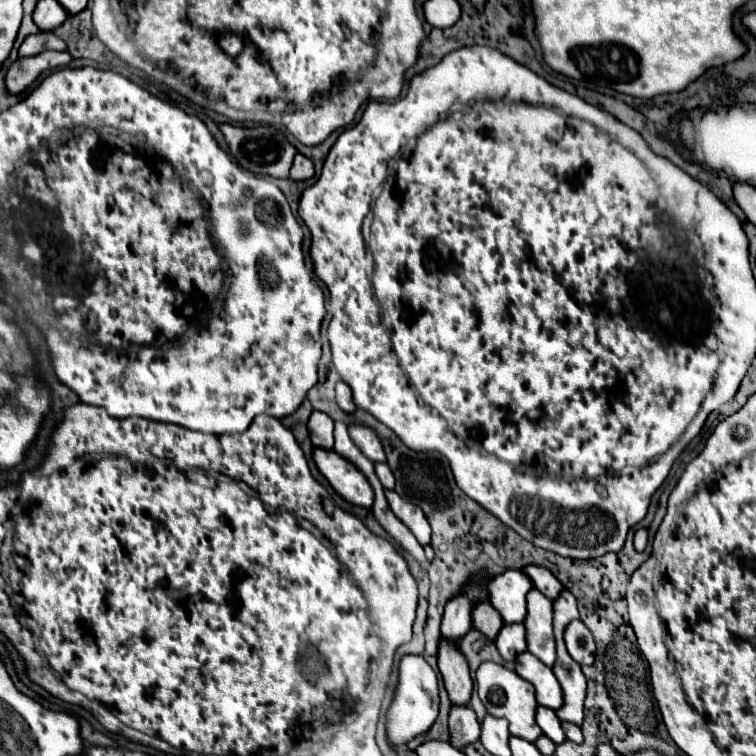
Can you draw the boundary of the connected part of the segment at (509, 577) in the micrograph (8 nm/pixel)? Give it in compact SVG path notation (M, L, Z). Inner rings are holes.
M507 571L489 583L489 603L501 613L505 623L511 619L525 619L527 615L527 593L533 583L523 571Z

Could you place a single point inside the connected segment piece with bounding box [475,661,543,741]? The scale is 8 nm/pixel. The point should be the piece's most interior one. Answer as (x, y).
(504, 693)

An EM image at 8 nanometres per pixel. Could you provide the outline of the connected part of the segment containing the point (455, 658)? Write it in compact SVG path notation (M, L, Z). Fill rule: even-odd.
M441 637L437 661L439 661L439 671L451 703L467 705L473 691L473 681L469 675L467 659L463 657L463 653L459 653L459 643Z

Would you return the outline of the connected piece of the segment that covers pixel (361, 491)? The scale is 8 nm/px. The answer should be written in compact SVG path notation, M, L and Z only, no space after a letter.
M315 449L313 459L333 489L349 503L369 509L373 505L373 489L367 477L333 449Z

